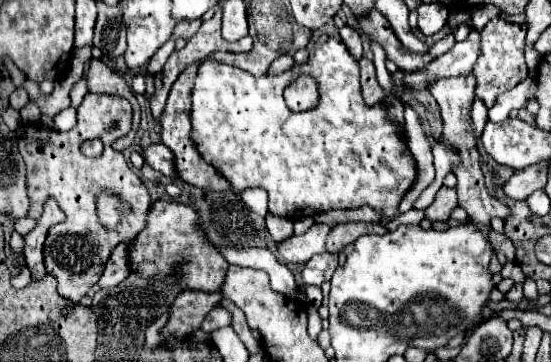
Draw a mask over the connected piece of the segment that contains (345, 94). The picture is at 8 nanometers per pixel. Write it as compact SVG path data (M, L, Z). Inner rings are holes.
M330 38L316 48L316 52L304 64L294 64L288 72L278 76L252 76L240 68L228 66L214 58L200 64L194 94L192 94L192 132L190 138L200 156L214 166L236 192L248 188L262 188L268 192L268 212L298 220L314 216L318 212L338 208L360 208L370 206L382 214L384 222L398 216L400 202L410 192L418 178L416 160L408 148L402 126L388 118L388 106L378 102L368 106L362 98L360 66L346 50L342 40ZM298 74L310 74L318 80L320 102L314 110L292 112L282 92L298 78Z

